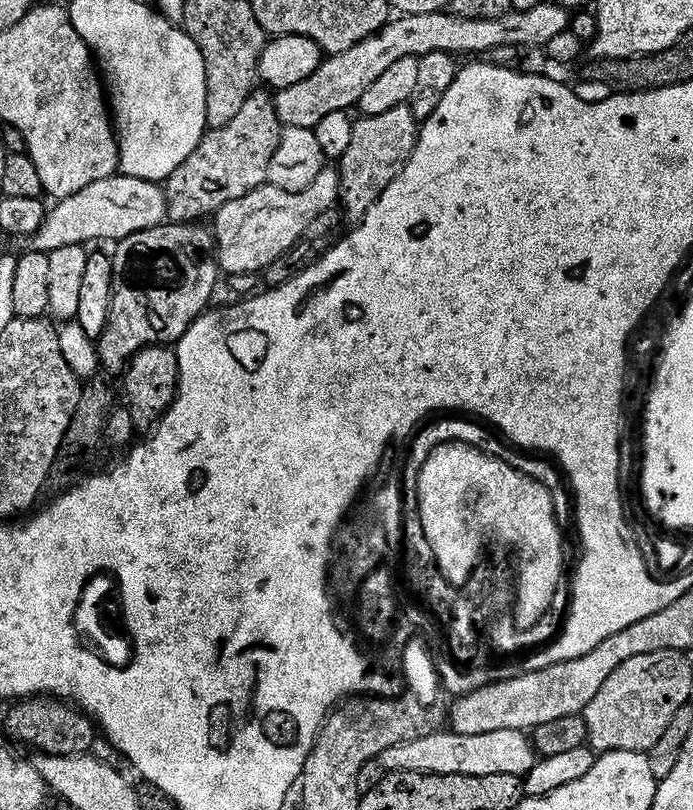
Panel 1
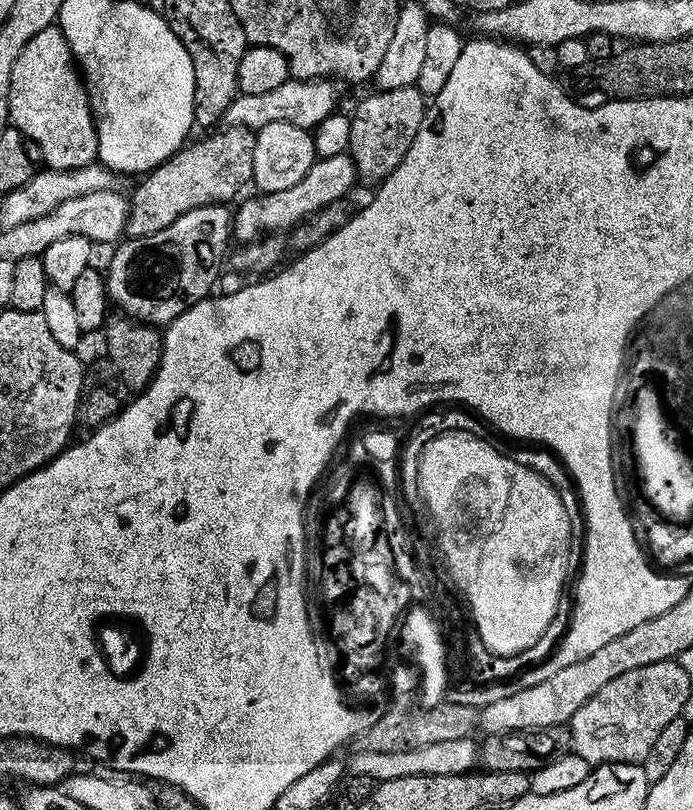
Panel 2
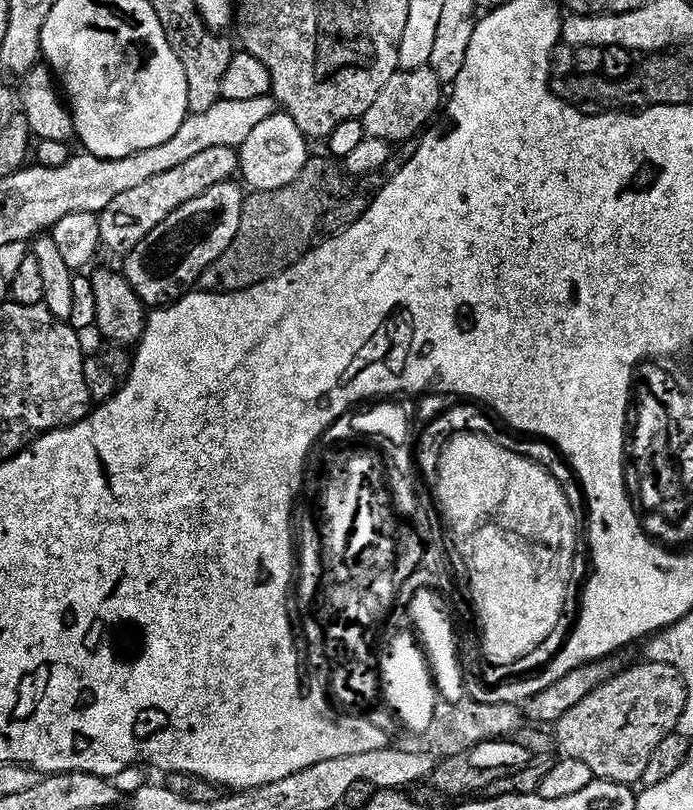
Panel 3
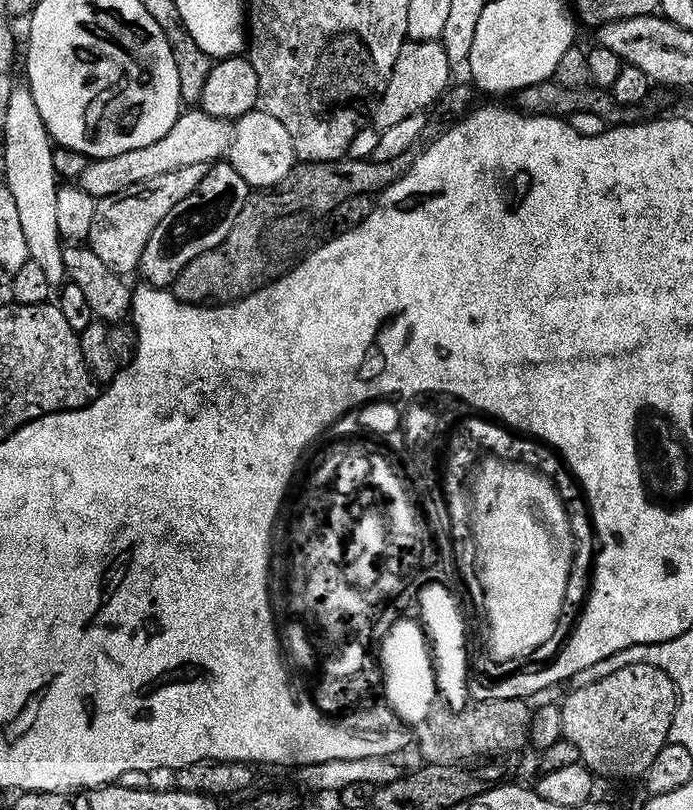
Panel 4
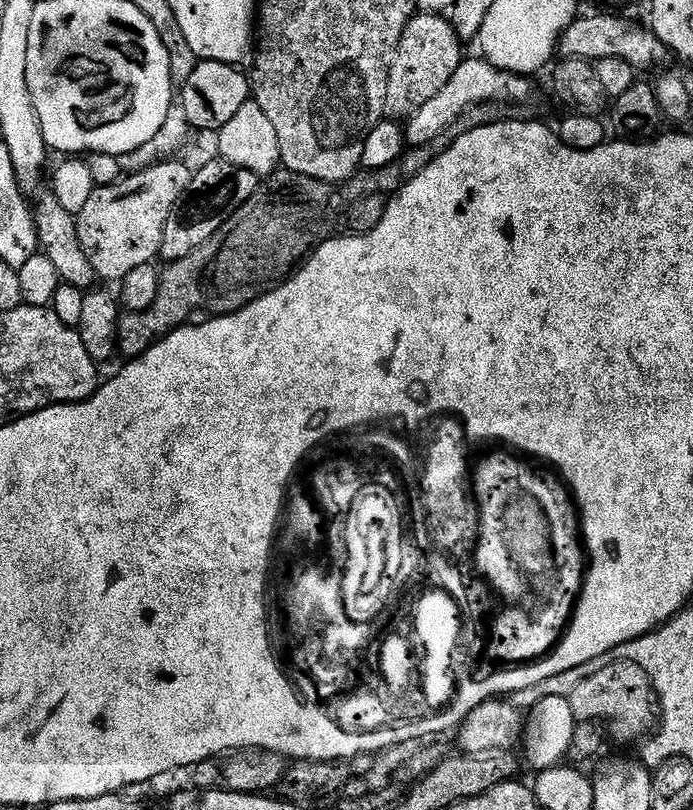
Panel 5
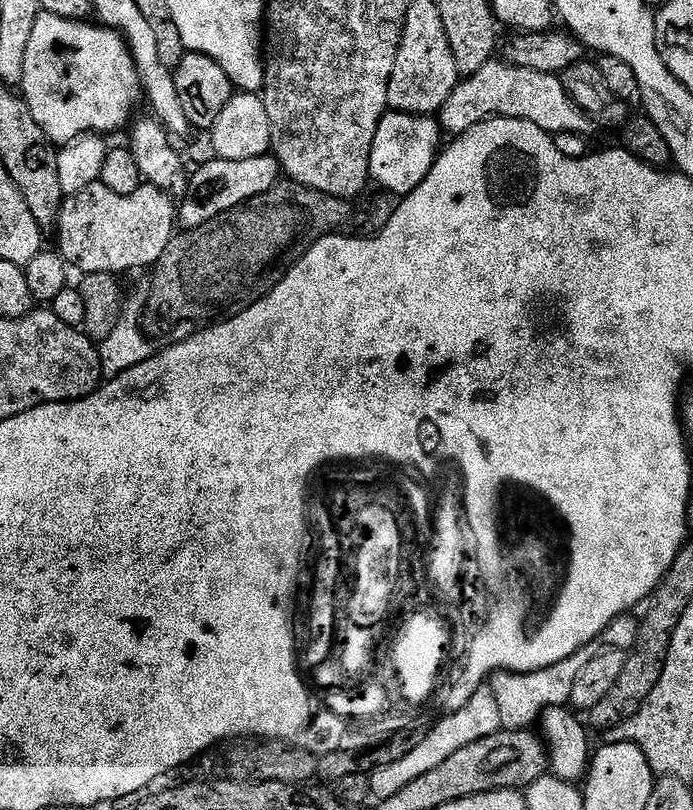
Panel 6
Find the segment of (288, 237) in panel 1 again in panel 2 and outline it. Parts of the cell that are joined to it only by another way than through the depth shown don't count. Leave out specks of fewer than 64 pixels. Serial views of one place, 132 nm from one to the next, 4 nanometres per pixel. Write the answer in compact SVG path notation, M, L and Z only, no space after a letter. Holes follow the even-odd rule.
M345 154L329 160L317 159L310 174L306 174L306 178L298 182L294 190L256 194L253 200L248 200L240 209L235 209L235 239L240 239L240 242L255 242L261 239L262 234L287 233L307 216L313 216L318 210L330 206L330 202L349 199L353 195L351 192L355 184L358 184L358 173L351 155Z

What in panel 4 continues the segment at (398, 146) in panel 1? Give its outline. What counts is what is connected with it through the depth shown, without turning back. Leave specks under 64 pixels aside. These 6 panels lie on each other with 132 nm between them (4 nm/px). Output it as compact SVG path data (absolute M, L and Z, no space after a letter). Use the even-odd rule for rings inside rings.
M431 40L405 44L402 54L398 54L398 62L394 62L394 74L376 107L375 127L380 130L393 128L398 126L398 122L406 122L406 118L427 113L453 83L452 72L454 66L450 58L446 58L443 43Z

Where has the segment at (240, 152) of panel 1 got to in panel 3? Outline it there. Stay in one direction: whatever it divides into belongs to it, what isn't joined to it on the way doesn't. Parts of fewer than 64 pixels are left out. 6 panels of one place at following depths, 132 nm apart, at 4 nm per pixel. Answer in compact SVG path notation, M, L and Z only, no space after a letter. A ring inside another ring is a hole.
M214 146L214 150L206 150L190 158L190 162L177 166L174 170L166 170L166 174L158 174L158 178L150 178L134 190L126 190L126 194L114 198L114 202L110 202L110 206L99 213L101 245L112 252L120 252L119 254L132 252L138 242L142 242L142 238L146 238L154 226L166 222L174 210L186 206L186 202L194 202L194 198L202 198L206 190L233 179L239 171L239 151L226 146Z

